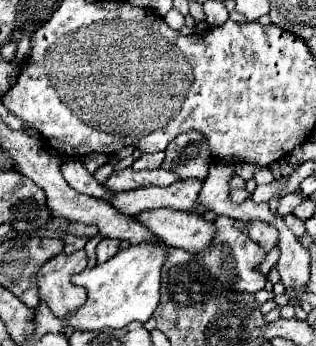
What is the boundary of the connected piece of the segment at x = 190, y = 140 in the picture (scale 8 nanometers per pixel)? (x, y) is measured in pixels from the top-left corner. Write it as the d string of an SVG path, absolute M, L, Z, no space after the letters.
M184 132L166 148L164 170L176 172L182 180L198 178L204 180L210 166L210 148L208 140L200 132Z

